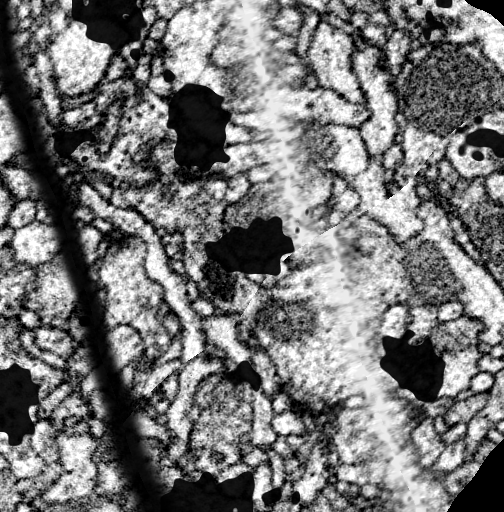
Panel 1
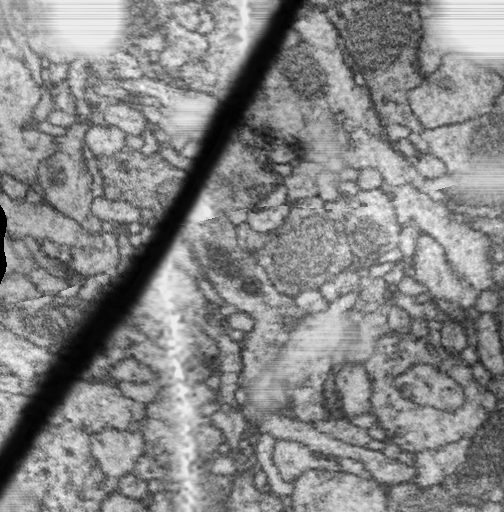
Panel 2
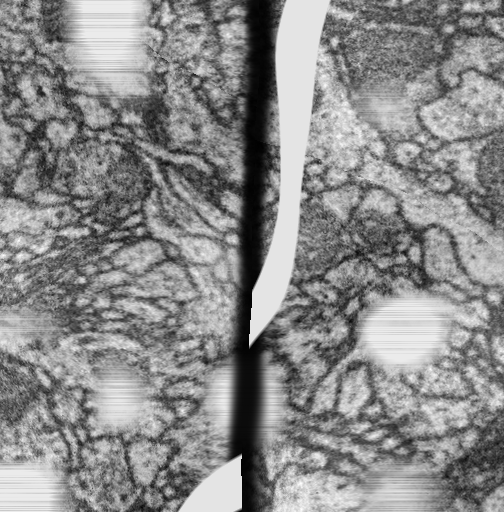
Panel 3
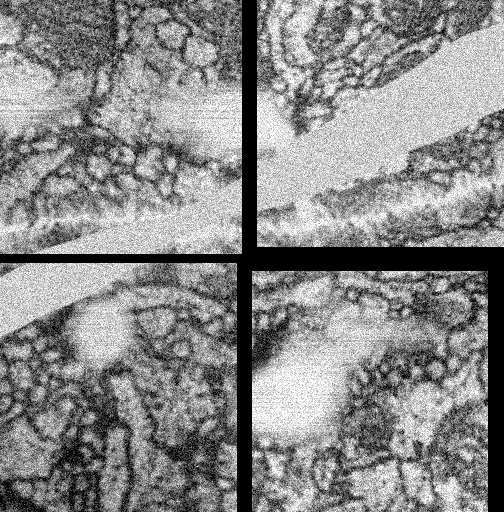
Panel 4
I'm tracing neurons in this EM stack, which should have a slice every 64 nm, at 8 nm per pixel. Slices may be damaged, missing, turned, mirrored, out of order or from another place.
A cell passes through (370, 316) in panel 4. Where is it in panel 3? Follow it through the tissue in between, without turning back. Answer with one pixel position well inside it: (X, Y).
(133, 259)

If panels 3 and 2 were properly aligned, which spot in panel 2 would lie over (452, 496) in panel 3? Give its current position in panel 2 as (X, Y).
(445, 510)

